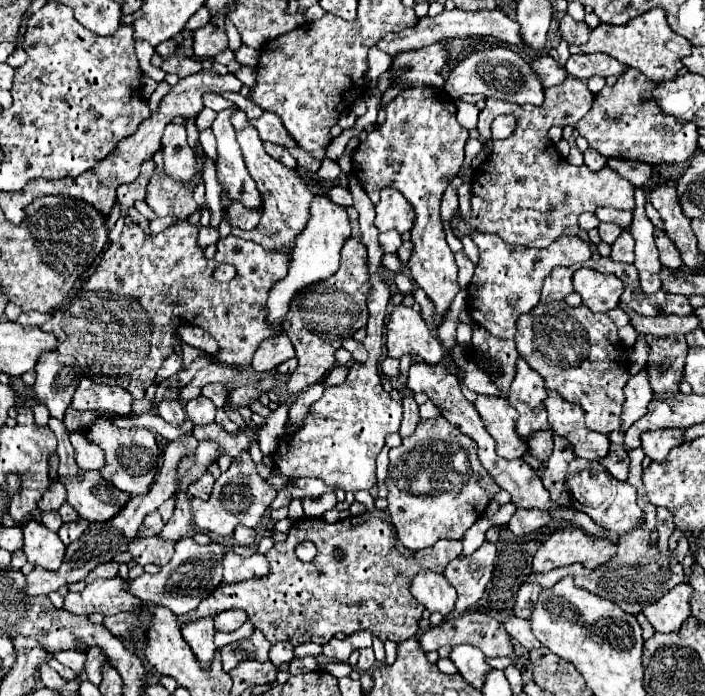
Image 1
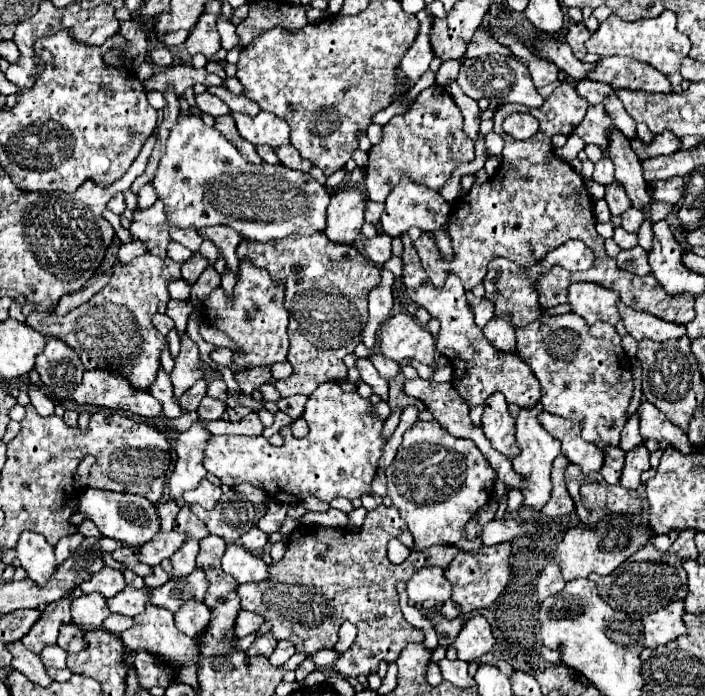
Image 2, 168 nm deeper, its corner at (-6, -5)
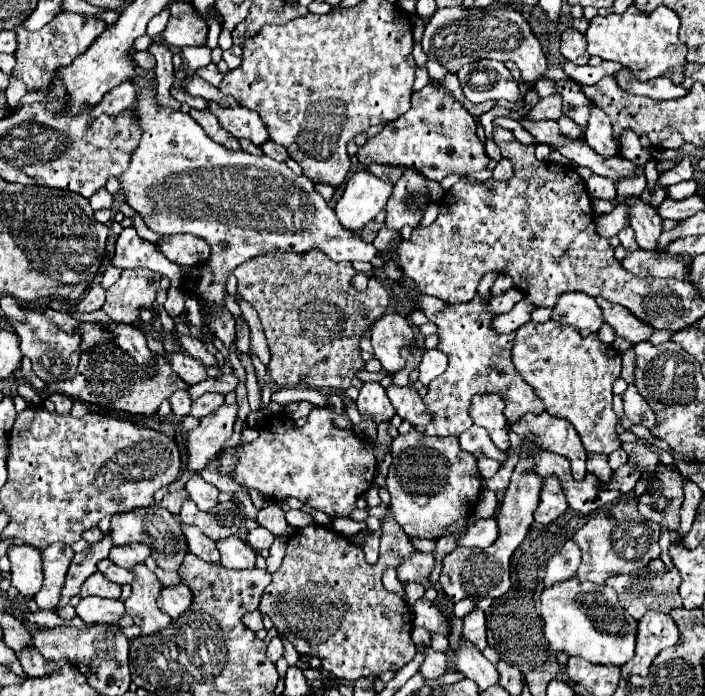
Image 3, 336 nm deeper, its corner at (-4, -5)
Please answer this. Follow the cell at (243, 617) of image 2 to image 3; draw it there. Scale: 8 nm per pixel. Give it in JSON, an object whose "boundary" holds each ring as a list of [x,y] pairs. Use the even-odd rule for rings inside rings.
{"boundary":[[[258,610],[248,612],[248,614],[242,618],[242,622],[246,624],[246,628],[250,628],[252,632],[256,632],[256,630],[260,630],[260,628],[262,628],[262,614],[260,614]]]}

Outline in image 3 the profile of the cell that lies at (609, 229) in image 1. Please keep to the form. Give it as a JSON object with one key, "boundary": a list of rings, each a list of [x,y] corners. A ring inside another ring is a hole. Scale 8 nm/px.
{"boundary":[[[630,226],[624,228],[624,230],[618,234],[618,238],[620,238],[620,244],[626,248],[626,252],[638,250],[638,244],[636,244],[636,240],[634,240],[634,232],[632,232]]]}

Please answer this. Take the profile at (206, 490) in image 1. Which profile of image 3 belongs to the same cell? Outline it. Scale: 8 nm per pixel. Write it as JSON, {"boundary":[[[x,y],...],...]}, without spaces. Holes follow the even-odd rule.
{"boundary":[[[196,474],[190,476],[188,482],[184,484],[184,488],[188,490],[190,500],[194,500],[200,510],[210,510],[218,504],[218,494],[220,494],[218,488],[210,482],[206,482],[202,476],[196,476]]]}

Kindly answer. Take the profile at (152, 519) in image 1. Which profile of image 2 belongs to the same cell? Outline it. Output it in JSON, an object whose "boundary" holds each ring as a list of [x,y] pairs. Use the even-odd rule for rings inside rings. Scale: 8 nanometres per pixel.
{"boundary":[[[176,500],[162,502],[158,506],[158,512],[160,512],[160,522],[162,522],[162,532],[168,532],[168,530],[172,530],[174,520],[176,520],[176,514],[180,512],[180,504]]]}

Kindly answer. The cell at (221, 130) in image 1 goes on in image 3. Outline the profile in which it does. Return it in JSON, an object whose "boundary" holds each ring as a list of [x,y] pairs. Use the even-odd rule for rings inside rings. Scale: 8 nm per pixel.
{"boundary":[[[136,74],[132,82],[138,88],[138,100],[130,108],[134,108],[138,114],[144,134],[138,148],[132,152],[130,170],[118,176],[118,180],[126,194],[126,202],[144,218],[150,230],[162,236],[192,234],[204,238],[210,244],[210,260],[196,264],[192,272],[184,276],[184,286],[188,286],[184,288],[186,292],[196,294],[202,302],[208,304],[224,304],[228,272],[258,254],[268,254],[274,250],[308,252],[312,248],[318,248],[334,262],[370,262],[378,254],[374,244],[364,242],[356,232],[342,228],[330,204],[314,190],[312,180],[306,176],[296,176],[286,164],[280,164],[268,156],[234,152],[222,144],[214,144],[214,140],[210,140],[210,136],[202,132],[200,124],[188,114],[182,114],[180,110],[158,108],[154,92],[148,88],[148,80],[144,76]]]}

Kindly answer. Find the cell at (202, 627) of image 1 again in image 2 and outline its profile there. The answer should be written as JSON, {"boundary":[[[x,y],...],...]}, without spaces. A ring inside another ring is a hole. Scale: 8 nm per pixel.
{"boundary":[[[184,600],[182,608],[174,614],[176,628],[180,628],[190,638],[198,638],[210,620],[210,610],[200,600]]]}

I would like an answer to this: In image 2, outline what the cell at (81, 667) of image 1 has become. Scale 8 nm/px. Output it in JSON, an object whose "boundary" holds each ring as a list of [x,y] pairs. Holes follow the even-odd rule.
{"boundary":[[[44,646],[40,652],[40,660],[44,666],[56,666],[56,668],[64,668],[66,664],[66,652],[60,646]]]}

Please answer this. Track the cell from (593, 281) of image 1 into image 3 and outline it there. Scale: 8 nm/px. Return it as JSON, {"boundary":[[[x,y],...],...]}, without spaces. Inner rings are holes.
{"boundary":[[[584,292],[562,294],[554,306],[552,320],[578,328],[582,336],[596,332],[604,324],[602,308],[598,306],[596,298],[586,296]]]}

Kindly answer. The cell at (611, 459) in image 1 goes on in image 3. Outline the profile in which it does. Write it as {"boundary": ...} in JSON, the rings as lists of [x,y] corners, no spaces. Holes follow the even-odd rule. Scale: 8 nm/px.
{"boundary":[[[588,454],[588,462],[586,462],[588,472],[592,472],[600,482],[608,482],[612,478],[612,468],[608,464],[608,456],[606,454]]]}

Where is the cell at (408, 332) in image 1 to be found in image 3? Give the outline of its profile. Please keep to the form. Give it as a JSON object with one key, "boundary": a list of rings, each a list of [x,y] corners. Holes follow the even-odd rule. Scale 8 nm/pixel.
{"boundary":[[[396,312],[384,314],[378,318],[372,328],[372,346],[374,356],[382,362],[382,368],[390,374],[402,370],[406,366],[406,360],[400,356],[402,348],[414,348],[418,346],[418,338],[414,328],[408,324],[408,320]]]}

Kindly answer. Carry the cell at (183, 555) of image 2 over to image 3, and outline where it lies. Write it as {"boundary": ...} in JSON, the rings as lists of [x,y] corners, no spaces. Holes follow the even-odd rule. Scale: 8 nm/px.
{"boundary":[[[156,568],[154,570],[154,574],[158,576],[158,580],[164,584],[164,586],[174,586],[174,584],[182,584],[182,580],[180,580],[180,576],[178,576],[178,572],[166,572],[166,570],[162,570],[162,568]]]}

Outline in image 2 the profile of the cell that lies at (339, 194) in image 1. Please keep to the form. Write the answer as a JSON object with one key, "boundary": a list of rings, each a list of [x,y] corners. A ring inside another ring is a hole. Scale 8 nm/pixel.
{"boundary":[[[368,202],[368,208],[366,208],[366,222],[368,222],[368,224],[378,224],[382,212],[384,212],[384,204]]]}

